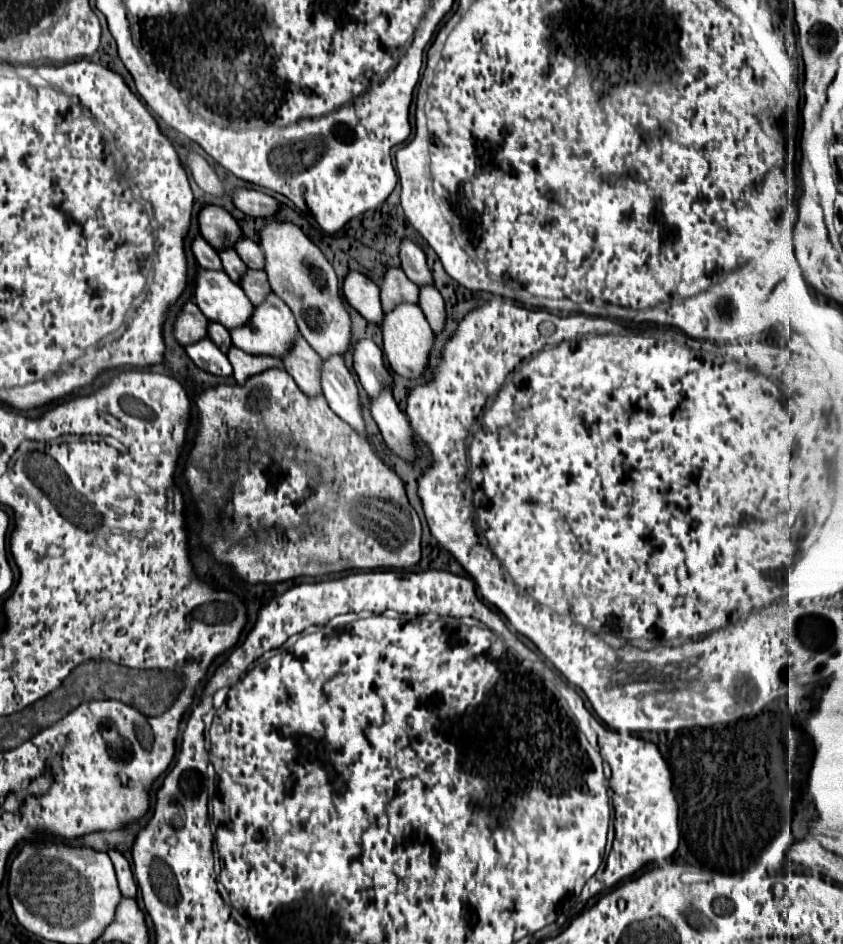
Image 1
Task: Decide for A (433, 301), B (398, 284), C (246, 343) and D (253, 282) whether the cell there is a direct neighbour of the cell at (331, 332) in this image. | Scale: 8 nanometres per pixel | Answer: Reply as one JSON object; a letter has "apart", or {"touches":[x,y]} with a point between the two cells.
{"A":"apart","B":"apart","C":{"touches":[289,309]},"D":{"touches":[268,281]}}

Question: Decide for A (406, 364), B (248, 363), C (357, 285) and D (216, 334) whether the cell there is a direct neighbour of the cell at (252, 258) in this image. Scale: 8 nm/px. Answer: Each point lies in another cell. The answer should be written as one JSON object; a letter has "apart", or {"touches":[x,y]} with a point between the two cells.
{"A":"apart","B":"apart","C":"apart","D":"apart"}

